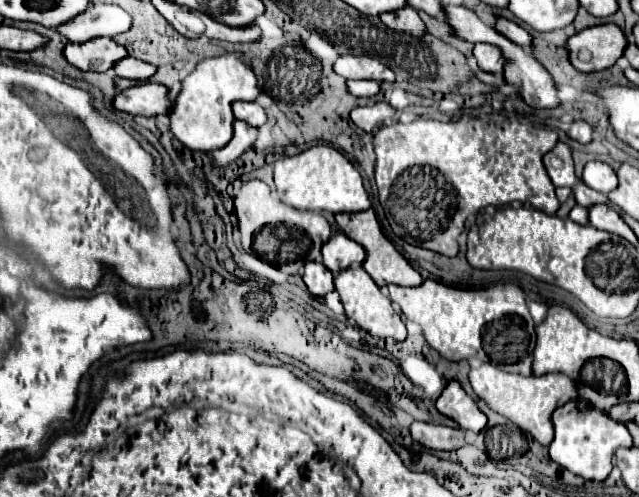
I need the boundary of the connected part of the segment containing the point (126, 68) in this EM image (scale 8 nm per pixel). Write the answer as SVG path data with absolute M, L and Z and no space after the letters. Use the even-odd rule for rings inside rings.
M124 57L124 59L114 63L114 73L118 77L124 77L124 79L146 81L148 77L152 77L156 73L156 67L146 65L144 61L138 61L138 59L132 59L132 57Z

